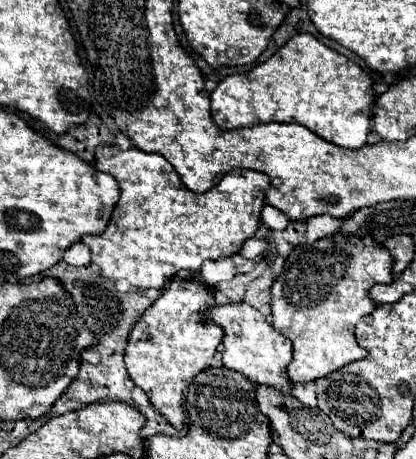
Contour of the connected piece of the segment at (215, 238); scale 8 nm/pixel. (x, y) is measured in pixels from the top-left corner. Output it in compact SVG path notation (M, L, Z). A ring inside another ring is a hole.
M114 144L96 148L96 168L116 178L120 186L120 200L114 208L112 220L104 234L84 236L82 242L92 250L92 262L100 268L100 274L112 280L128 280L136 288L162 290L164 282L176 276L178 270L198 272L204 260L218 260L240 252L244 240L252 238L260 226L260 210L264 206L268 176L252 170L236 170L226 174L220 184L204 194L190 192L181 182L173 166L160 154L142 152L138 148L120 150Z

